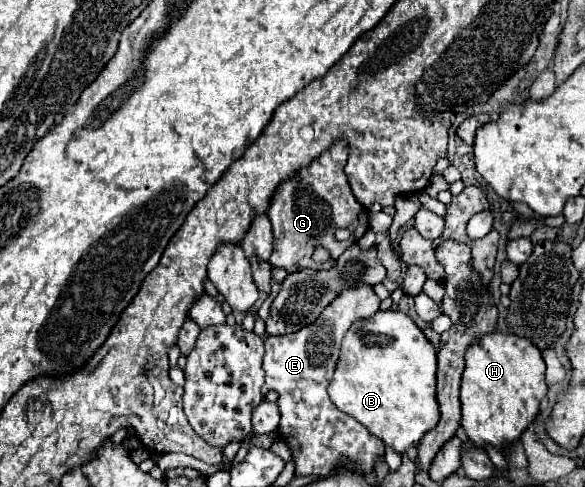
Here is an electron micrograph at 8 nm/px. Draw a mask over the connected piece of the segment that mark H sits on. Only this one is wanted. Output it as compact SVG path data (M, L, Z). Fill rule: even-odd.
M490 332L482 338L474 340L470 348L466 350L466 368L462 374L462 388L460 388L460 402L462 402L462 428L468 434L468 440L472 444L478 444L480 448L484 444L492 444L496 448L504 448L504 444L512 444L520 438L520 434L532 424L532 420L538 414L540 402L546 396L546 382L544 372L546 364L542 360L542 354L538 348L516 334L504 334L504 332Z

